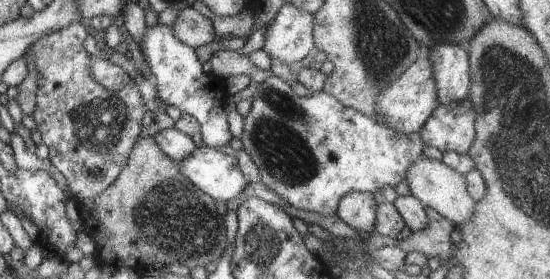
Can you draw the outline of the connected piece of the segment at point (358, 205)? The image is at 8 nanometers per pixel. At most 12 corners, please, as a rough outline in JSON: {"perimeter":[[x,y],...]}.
{"perimeter":[[354,191],[338,203],[338,218],[370,233],[378,204],[371,192]]}

